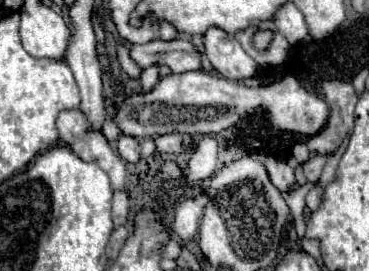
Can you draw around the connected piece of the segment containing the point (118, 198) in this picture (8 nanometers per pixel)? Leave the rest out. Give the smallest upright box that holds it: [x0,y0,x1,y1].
[112,190,128,226]

